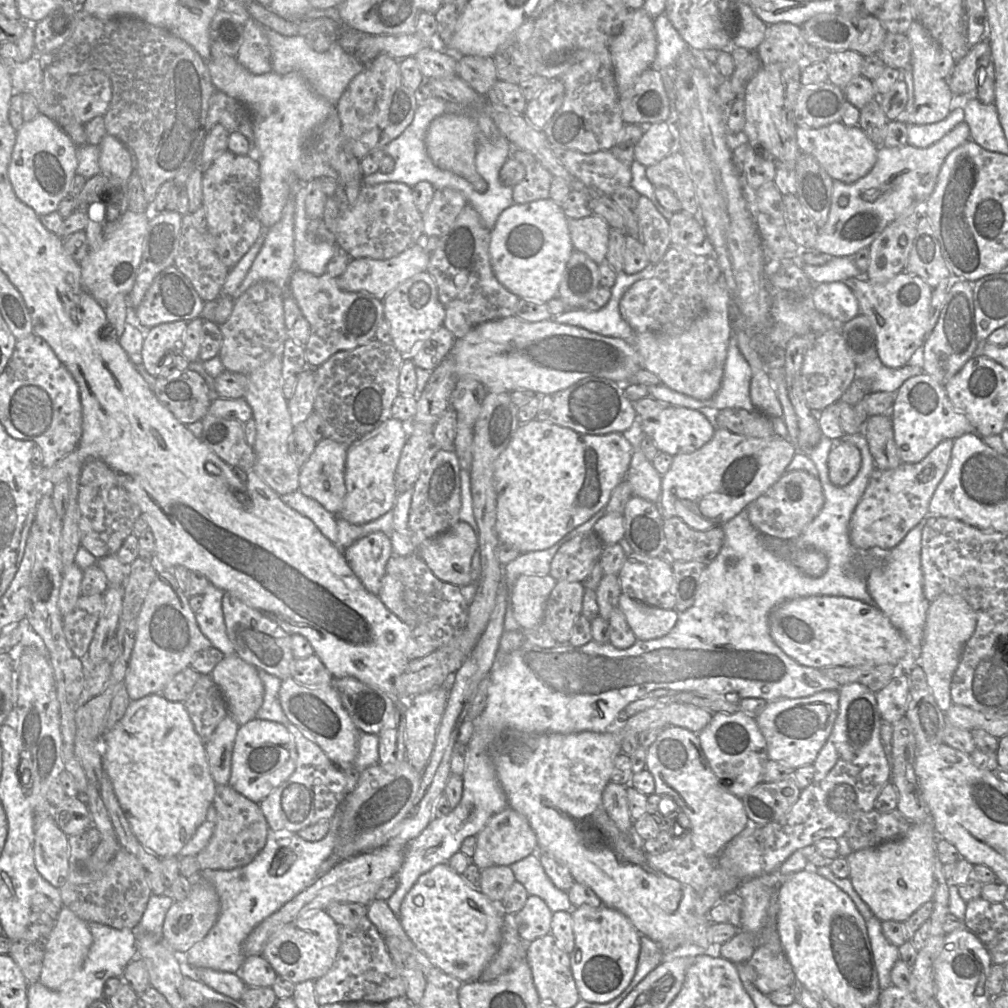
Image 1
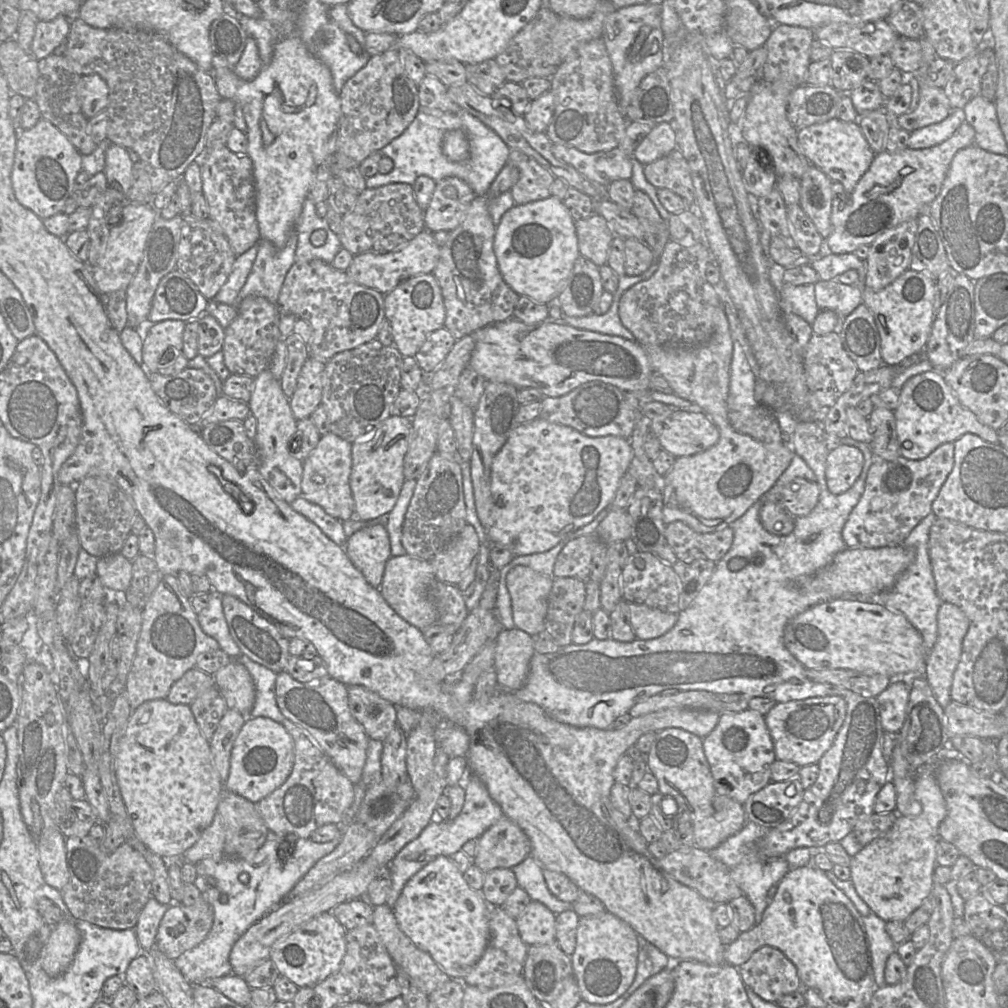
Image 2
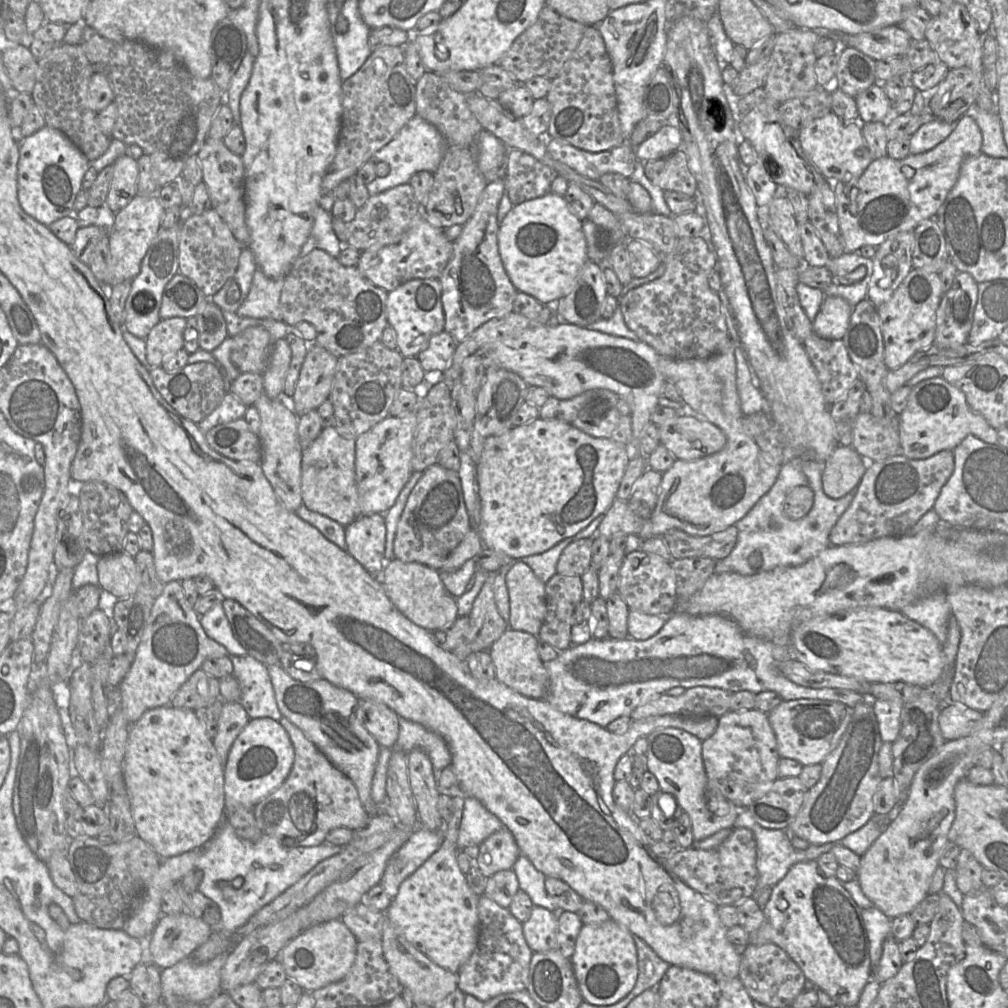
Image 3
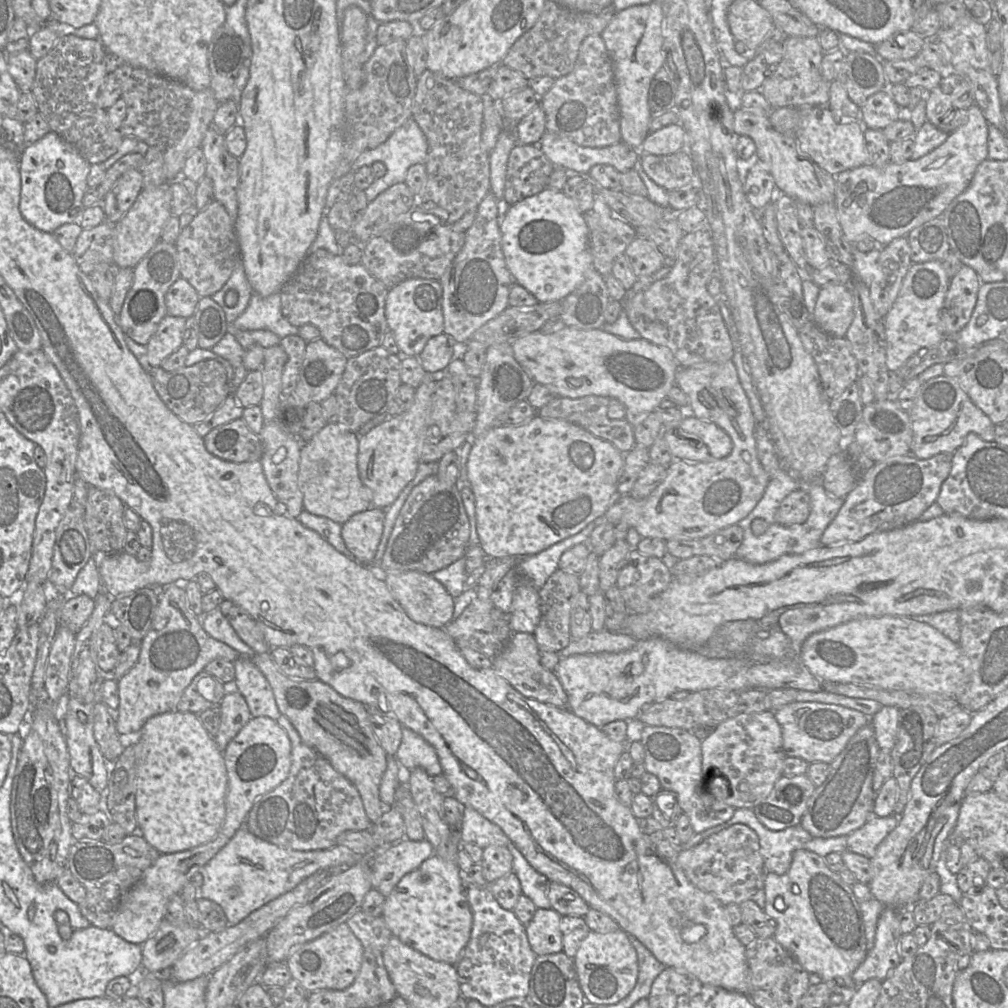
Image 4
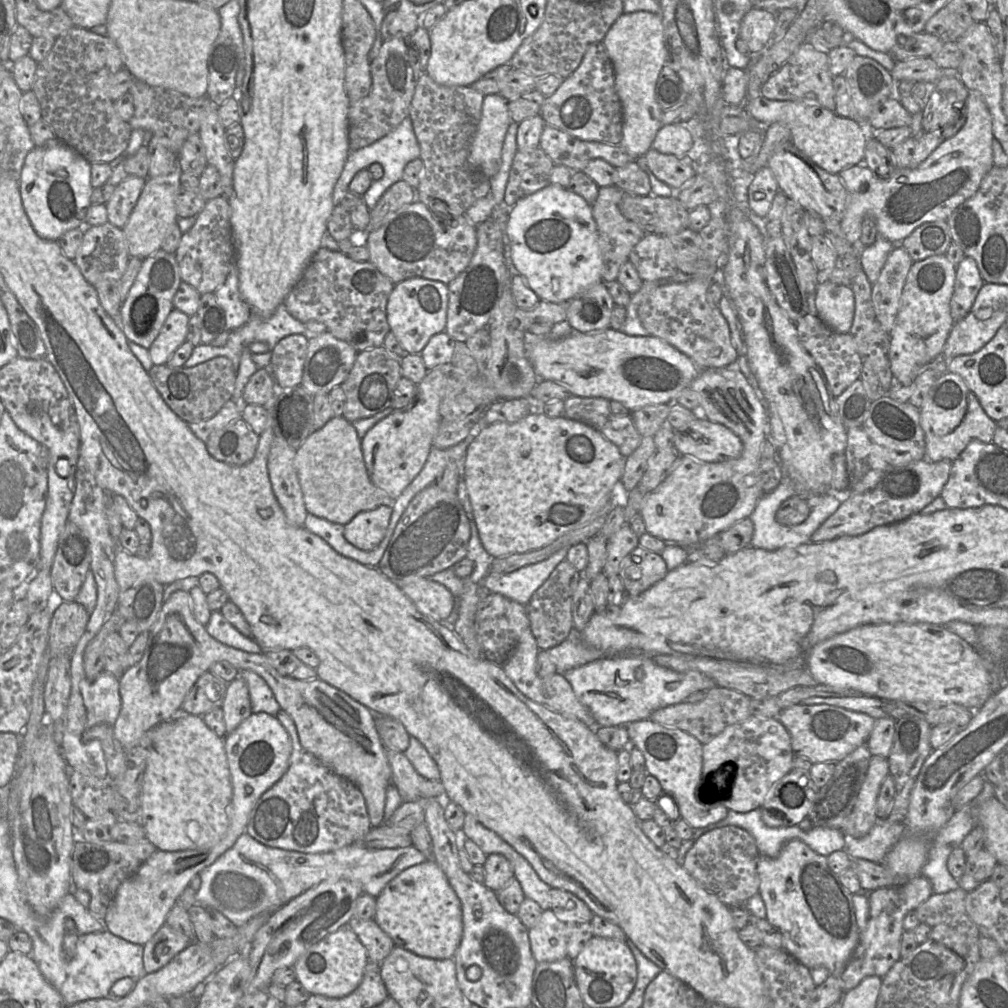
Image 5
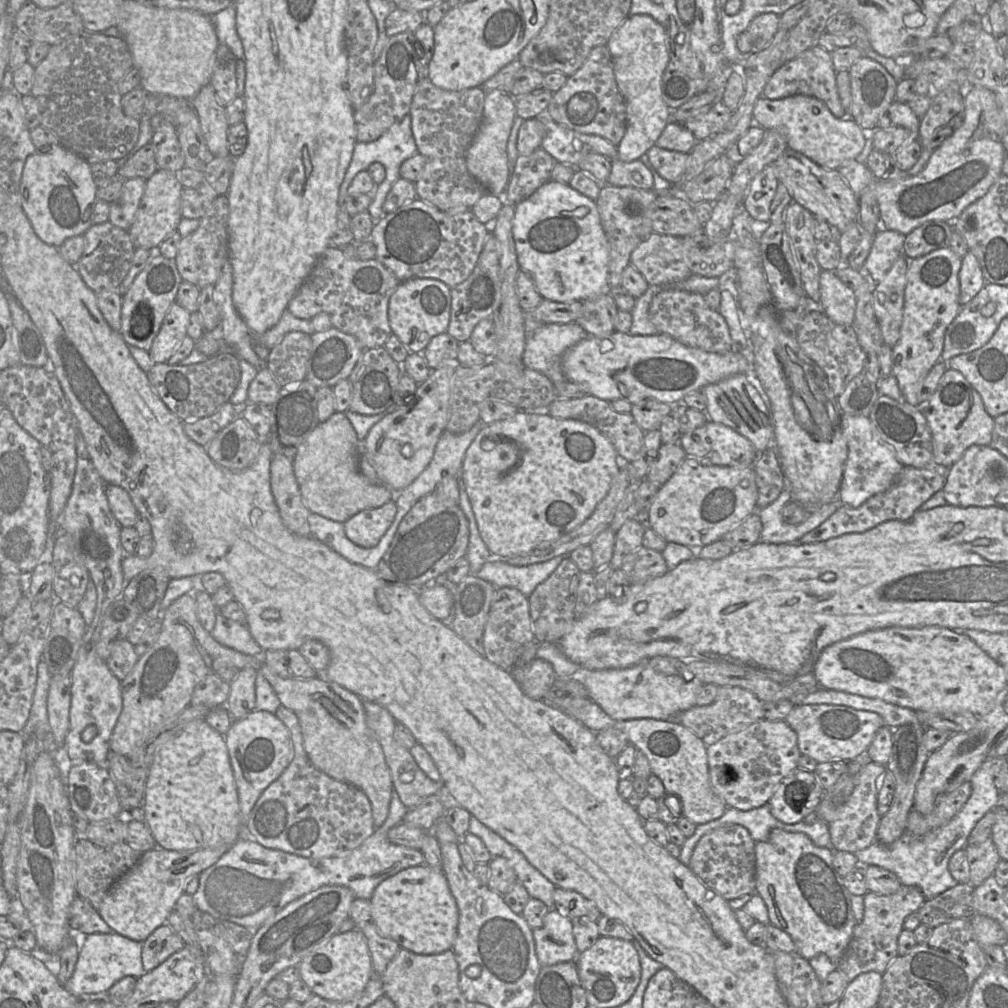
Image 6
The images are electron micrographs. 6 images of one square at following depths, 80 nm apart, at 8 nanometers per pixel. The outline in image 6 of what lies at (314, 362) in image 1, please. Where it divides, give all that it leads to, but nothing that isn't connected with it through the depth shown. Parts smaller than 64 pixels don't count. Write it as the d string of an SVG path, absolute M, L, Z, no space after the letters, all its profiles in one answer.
M335 246L327 247L309 276L290 300L287 309L300 319L312 319L320 312L330 316L333 328L354 336L363 350L383 346L392 334L388 303L400 281L377 259L348 259Z

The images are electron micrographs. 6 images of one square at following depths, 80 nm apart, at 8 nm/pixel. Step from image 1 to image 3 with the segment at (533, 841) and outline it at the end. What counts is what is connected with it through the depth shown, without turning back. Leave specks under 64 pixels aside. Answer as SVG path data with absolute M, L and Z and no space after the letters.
M502 827L479 845L479 855L473 863L488 878L499 871L512 869L519 856L515 838Z

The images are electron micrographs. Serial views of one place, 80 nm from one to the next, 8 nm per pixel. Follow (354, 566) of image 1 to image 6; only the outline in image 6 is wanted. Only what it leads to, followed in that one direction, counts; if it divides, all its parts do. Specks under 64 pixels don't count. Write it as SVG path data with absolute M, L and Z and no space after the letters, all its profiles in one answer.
M394 499L380 507L362 510L344 522L345 534L357 546L374 547L391 526L396 511Z

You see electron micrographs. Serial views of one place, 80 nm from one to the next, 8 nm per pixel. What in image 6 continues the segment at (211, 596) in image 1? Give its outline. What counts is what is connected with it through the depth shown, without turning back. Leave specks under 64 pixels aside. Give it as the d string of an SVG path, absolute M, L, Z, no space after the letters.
M217 613L211 636L221 645L243 654L262 658L263 649L253 639L246 624L227 619Z

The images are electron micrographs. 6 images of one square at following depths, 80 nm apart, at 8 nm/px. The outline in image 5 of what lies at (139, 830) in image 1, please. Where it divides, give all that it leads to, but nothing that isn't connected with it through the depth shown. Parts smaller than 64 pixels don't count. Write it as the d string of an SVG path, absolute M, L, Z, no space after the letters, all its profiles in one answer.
M181 709L171 719L161 722L153 729L154 740L146 764L141 795L140 823L146 838L162 851L184 851L215 845L227 832L232 798L231 773L224 738L216 735L205 724L202 716Z

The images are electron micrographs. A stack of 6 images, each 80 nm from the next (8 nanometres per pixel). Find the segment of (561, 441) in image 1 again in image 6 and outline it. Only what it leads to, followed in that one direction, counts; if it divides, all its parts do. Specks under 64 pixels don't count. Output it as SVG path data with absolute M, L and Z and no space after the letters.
M518 411L511 418L483 425L466 450L461 466L460 478L465 486L481 539L495 558L510 559L515 556L527 554L542 543L551 543L582 525L592 514L597 504L607 494L613 479L621 468L621 463L622 461L619 459L610 441L590 424L574 419L553 418L545 411Z

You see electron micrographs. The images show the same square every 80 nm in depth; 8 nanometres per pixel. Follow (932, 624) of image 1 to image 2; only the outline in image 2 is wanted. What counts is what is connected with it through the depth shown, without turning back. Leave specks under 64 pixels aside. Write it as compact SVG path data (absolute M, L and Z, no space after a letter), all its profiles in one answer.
M942 602L937 614L938 637L933 648L927 653L923 675L925 676L938 704L945 708L950 702L950 689L955 669L959 663L962 642L969 628L969 619L956 605Z

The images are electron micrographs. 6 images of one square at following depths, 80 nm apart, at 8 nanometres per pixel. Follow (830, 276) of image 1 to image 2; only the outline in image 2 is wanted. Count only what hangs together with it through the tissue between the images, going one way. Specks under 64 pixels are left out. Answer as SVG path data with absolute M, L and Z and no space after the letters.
M824 249L820 254L820 257L810 262L810 265L818 273L820 280L832 280L852 269L858 272L859 280L866 278L866 261L860 259L855 253L835 254Z

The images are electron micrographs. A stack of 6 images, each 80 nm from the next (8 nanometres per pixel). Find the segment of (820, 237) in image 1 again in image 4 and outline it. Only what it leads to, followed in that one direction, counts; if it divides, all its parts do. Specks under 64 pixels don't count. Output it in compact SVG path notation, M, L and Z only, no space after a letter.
M974 103L967 110L967 118L964 124L962 124L956 130L951 132L948 135L947 139L940 146L936 147L925 156L917 160L909 159L908 161L901 164L896 164L891 161L884 167L876 167L871 164L864 164L862 166L838 173L835 176L835 204L837 208L838 219L846 239L850 243L855 243L857 242L857 240L861 240L862 238L873 238L877 241L879 245L887 245L895 238L907 236L907 234L914 228L934 218L940 217L944 210L947 208L947 206L969 186L978 165L988 158L988 127L989 123L984 117L981 109L977 104Z

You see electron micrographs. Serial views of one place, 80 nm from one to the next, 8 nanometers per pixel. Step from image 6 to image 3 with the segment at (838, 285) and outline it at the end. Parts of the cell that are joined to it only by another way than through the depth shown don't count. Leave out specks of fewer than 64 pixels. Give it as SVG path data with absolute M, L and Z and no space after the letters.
M825 296L813 320L813 332L825 339L842 339L853 307L842 297Z

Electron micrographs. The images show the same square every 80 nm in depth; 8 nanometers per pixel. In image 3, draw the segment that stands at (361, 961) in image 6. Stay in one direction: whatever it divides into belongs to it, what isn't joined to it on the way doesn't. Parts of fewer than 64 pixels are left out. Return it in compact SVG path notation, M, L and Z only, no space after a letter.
M340 920L313 925L292 939L279 953L279 960L289 978L295 980L304 992L313 992L342 980L356 958L358 940Z

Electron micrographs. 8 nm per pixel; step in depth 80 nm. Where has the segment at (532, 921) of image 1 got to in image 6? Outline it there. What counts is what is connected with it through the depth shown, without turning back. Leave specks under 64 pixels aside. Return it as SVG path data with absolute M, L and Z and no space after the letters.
M551 909L540 928L533 930L535 949L541 966L576 961L578 954L572 921Z

